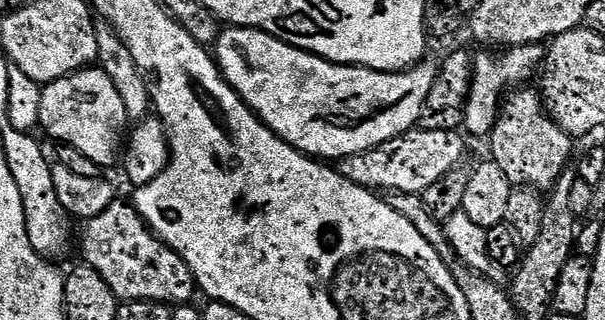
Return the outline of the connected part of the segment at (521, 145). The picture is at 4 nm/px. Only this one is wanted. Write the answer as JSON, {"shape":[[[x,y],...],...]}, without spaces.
{"shape":[[[528,85],[513,90],[503,100],[499,118],[492,126],[490,142],[490,159],[506,173],[513,188],[526,187],[526,181],[542,175],[548,175],[548,181],[554,181],[554,177],[560,177],[558,169],[562,169],[562,163],[570,163],[566,153],[574,153],[573,136],[564,132],[548,114],[541,92],[531,91]]]}

